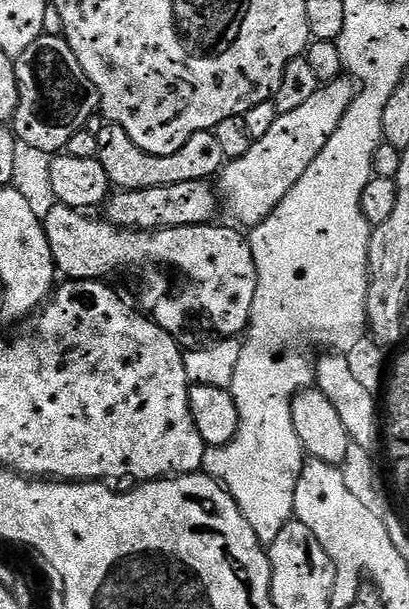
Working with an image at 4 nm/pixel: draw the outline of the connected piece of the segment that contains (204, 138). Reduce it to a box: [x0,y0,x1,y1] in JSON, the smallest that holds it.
[96,121,226,191]

